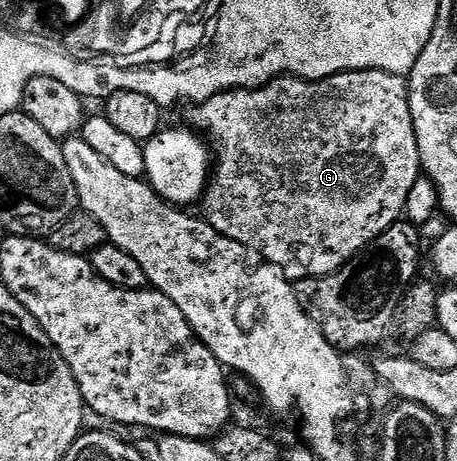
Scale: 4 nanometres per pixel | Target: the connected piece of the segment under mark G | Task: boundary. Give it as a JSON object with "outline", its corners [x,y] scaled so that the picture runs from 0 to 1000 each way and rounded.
{"outline":[[[751,154],[744,163],[718,171],[613,167],[565,193],[488,197],[481,206],[457,210],[457,219],[425,226],[416,234],[416,273],[457,304],[466,321],[466,345],[475,356],[440,440],[440,449],[453,456],[453,484],[466,488],[475,505],[536,531],[551,547],[569,544],[575,551],[569,555],[582,568],[611,581],[639,610],[694,597],[724,597],[744,579],[759,577],[788,547],[810,538],[827,510],[842,505],[862,484],[875,482],[877,469],[891,456],[895,410],[904,410],[904,401],[921,384],[917,325],[893,200],[893,174],[880,163],[853,163],[840,154]]]}

